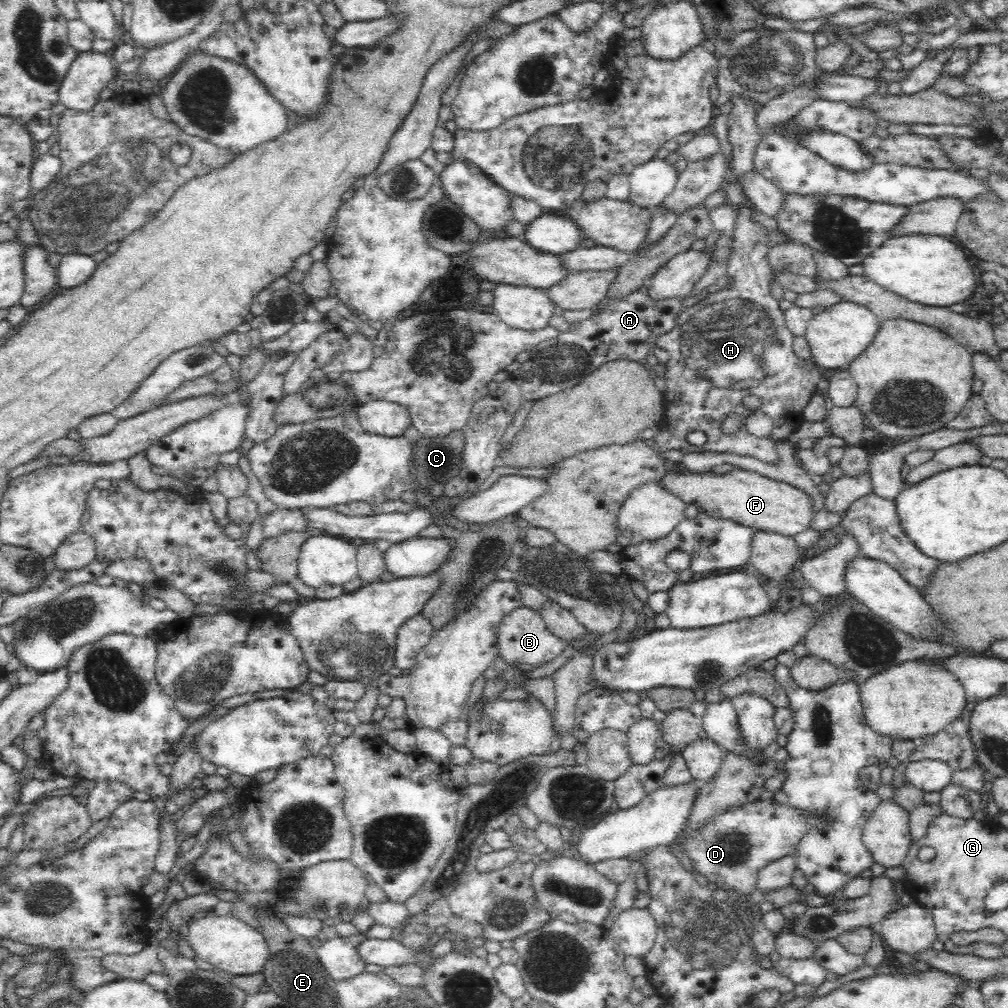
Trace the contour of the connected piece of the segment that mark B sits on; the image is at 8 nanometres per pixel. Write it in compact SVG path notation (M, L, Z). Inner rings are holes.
M522 605L501 618L498 646L499 656L502 656L507 664L515 666L524 663L539 667L562 654L568 647L568 641L550 632L550 629L546 626L546 621L538 611Z

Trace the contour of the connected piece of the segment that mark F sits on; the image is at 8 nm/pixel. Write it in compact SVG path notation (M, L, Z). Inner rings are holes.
M738 468L725 474L668 471L661 480L662 487L687 504L689 511L730 519L756 531L775 532L789 537L811 528L814 512L811 500L804 491L752 471Z

